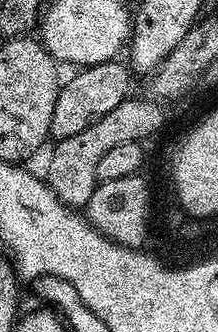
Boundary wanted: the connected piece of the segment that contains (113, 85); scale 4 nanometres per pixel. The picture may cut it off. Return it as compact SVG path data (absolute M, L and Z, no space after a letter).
M123 60L85 66L72 73L75 75L60 85L57 105L53 108L50 137L58 140L77 136L77 132L85 132L85 128L89 128L89 124L105 116L105 112L113 112L113 108L117 108L117 104L121 104L132 93L130 73L132 74L132 71L128 63Z

